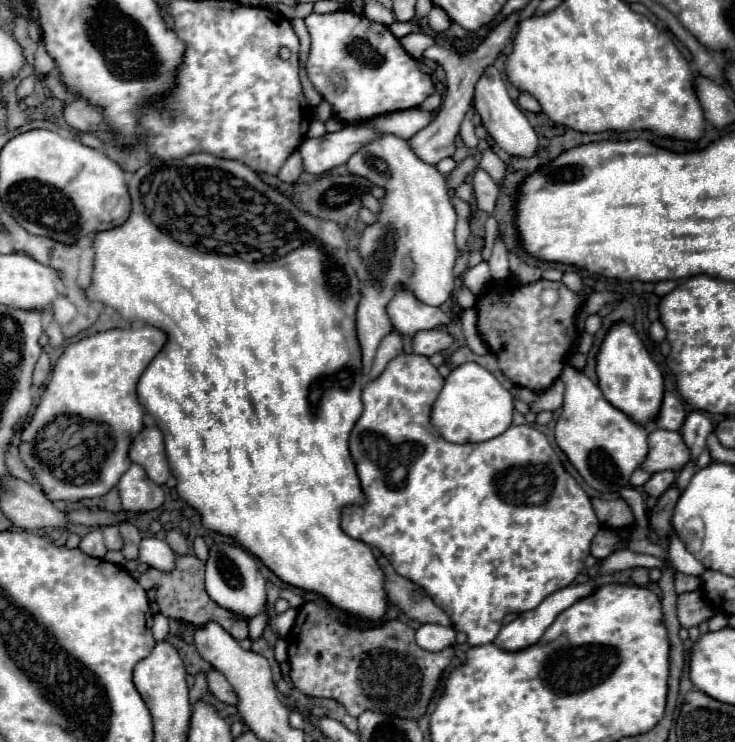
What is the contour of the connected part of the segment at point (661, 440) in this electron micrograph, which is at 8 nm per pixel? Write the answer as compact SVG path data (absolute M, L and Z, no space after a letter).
M657 428L649 434L649 454L641 468L645 468L647 472L661 472L661 470L681 472L689 462L691 462L691 450L687 448L679 432Z

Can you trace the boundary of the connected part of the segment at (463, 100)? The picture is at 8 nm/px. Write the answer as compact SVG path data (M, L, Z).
M517 12L517 14L511 14L505 22L501 22L501 24L481 42L481 46L479 46L477 50L473 50L473 52L469 52L469 54L463 54L463 56L461 56L461 54L457 54L457 52L453 52L453 50L443 48L441 44L433 44L431 48L427 48L427 50L423 52L423 56L427 56L427 58L431 58L431 60L437 60L437 62L443 66L445 74L447 74L447 96L445 96L445 102L443 102L441 110L437 112L435 120L433 120L429 126L425 126L425 128L419 130L413 138L409 138L409 146L413 148L413 152L415 152L423 162L427 162L427 164L437 164L437 162L441 162L443 158L455 154L455 138L457 138L457 134L459 134L459 124L461 124L463 116L467 114L469 104L471 104L471 100L473 100L475 84L477 84L477 80L481 78L481 74L495 62L495 58L499 56L499 52L501 52L503 46L507 44L509 36L511 36L511 30L513 30L513 26L515 26L515 22L517 22L517 18L519 18L519 12Z

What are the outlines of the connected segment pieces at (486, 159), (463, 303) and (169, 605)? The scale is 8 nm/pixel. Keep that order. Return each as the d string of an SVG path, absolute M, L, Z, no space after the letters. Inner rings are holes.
M491 148L481 152L481 164L479 166L495 180L495 184L503 184L503 180L505 180L505 164Z
M462 285L457 297L458 305L462 309L472 308L476 304L476 301L476 296L474 296L466 287Z
M175 554L175 568L171 572L161 572L155 568L149 568L141 574L139 584L147 590L151 584L157 586L157 604L161 608L163 616L169 618L177 618L177 620L185 620L191 626L203 626L205 622L215 620L217 624L221 624L235 640L245 640L247 638L247 620L237 618L235 614L229 614L229 610L217 606L207 594L205 594L205 564L195 558L193 554L185 554L179 556Z

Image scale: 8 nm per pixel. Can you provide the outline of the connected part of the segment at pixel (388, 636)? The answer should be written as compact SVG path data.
M307 602L299 608L297 620L287 634L289 664L293 686L311 698L333 698L359 718L365 710L397 714L419 720L427 714L433 692L443 670L451 664L453 648L427 652L415 642L415 630L399 620L389 620L375 628L357 628L331 620L317 604Z

